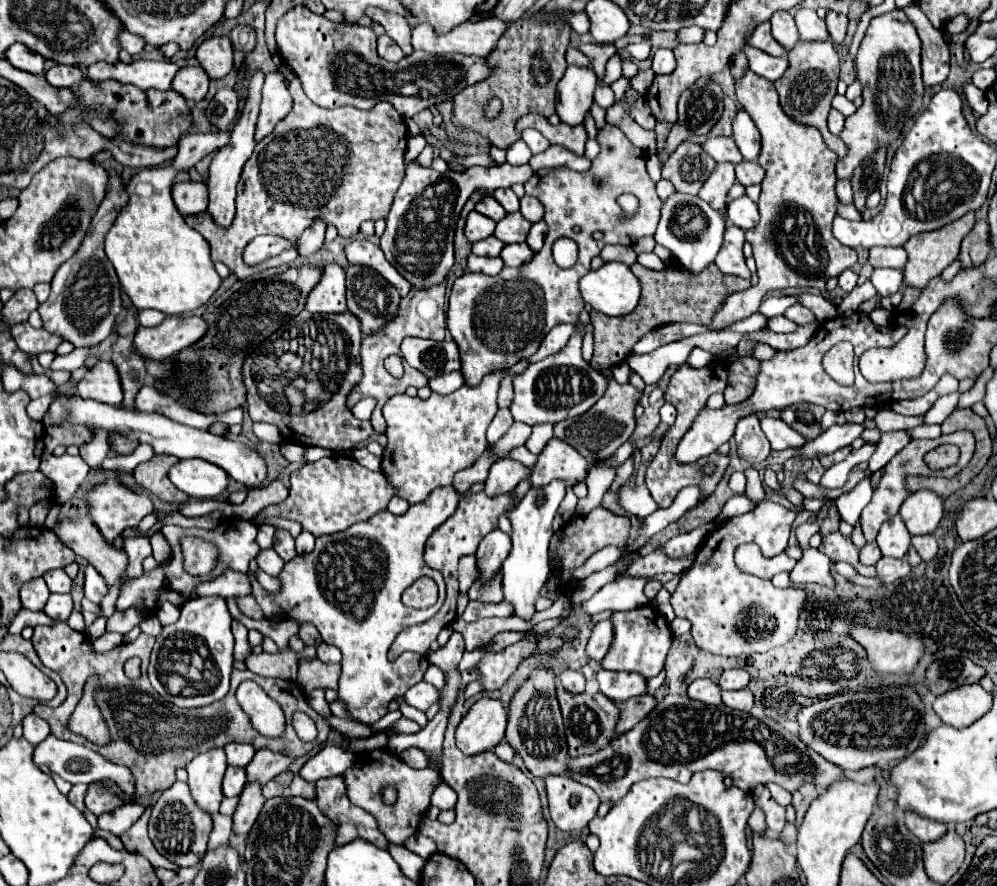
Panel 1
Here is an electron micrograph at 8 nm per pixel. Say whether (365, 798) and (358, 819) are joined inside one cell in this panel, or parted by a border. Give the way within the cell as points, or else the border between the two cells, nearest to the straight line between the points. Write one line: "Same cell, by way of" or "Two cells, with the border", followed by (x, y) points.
Two cells, with the border (344, 775), (345, 789), (347, 789), (349, 801), (353, 805), (360, 806), (361, 809), (372, 814), (377, 820), (381, 833), (384, 833), (391, 843)

